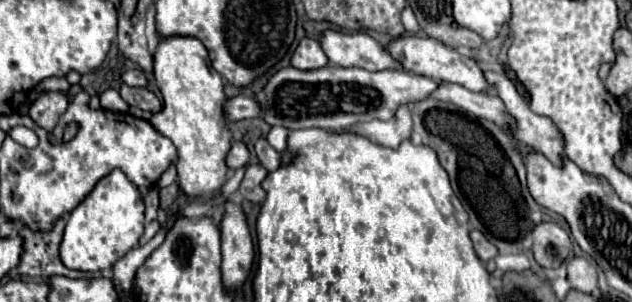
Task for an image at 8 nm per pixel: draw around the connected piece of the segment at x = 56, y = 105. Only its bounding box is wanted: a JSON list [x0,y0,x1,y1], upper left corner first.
[29,91,67,131]

